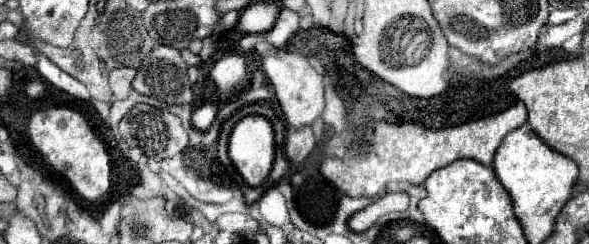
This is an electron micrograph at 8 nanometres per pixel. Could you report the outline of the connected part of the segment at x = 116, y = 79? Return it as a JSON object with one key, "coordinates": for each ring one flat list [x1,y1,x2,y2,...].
{"coordinates":[[114,68,108,76,110,80,110,88,112,88,112,94,116,100,124,100,132,88,132,78,136,76,136,70,134,68]]}

